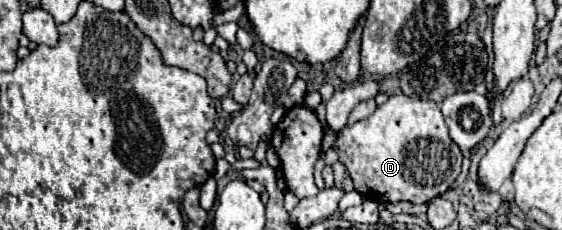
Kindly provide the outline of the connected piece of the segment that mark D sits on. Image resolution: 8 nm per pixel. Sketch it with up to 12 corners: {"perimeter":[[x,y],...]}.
{"perimeter":[[390,95],[334,149],[354,189],[426,203],[462,167],[440,105]]}

